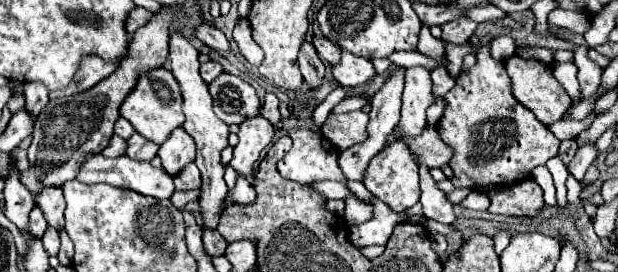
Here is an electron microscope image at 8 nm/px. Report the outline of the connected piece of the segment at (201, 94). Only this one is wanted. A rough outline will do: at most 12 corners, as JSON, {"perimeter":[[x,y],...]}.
{"perimeter":[[169,36],[171,72],[183,94],[185,130],[203,174],[199,214],[213,230],[227,186],[221,152],[229,128],[213,114],[195,46]]}

